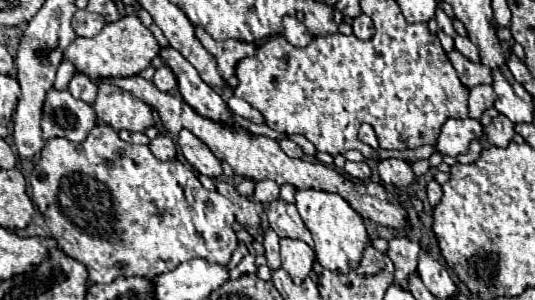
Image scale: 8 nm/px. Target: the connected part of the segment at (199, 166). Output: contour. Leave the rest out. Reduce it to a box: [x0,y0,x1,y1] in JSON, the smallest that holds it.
[177,129,223,179]

